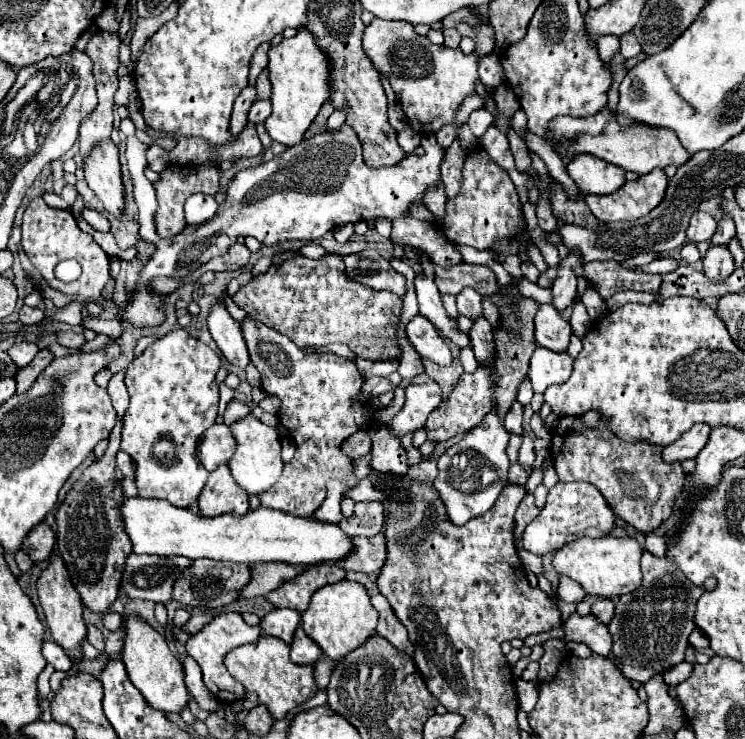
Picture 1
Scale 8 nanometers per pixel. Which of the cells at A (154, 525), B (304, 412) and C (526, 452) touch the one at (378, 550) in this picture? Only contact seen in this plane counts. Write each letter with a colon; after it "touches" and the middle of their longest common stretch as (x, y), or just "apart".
A: touches (346, 555)
B: apart
C: apart

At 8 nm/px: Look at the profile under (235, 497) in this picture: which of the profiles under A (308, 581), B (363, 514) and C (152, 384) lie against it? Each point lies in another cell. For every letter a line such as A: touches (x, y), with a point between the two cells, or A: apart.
A: apart
B: apart
C: touches (204, 486)

